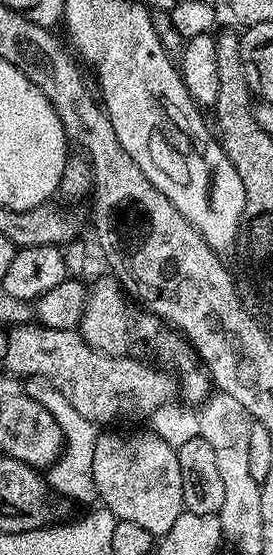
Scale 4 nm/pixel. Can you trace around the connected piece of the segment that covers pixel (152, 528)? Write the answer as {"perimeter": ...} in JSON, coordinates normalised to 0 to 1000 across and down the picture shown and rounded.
{"perimeter":[[[385,775],[348,796],[348,832],[341,834],[341,867],[355,877],[355,901],[407,919],[432,937],[495,941],[524,948],[564,969],[582,969],[626,955],[641,933],[678,921],[670,905],[670,861],[656,861],[656,825],[648,809],[612,804],[582,782],[557,775],[531,778],[429,778],[443,775]]]}

